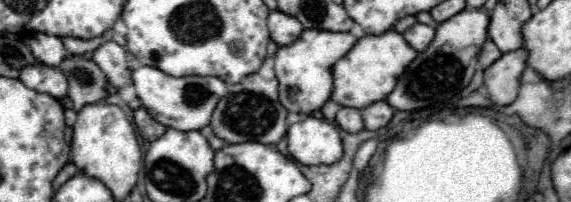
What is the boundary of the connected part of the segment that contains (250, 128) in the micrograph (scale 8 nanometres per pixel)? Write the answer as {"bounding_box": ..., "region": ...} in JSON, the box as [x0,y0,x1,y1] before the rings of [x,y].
{"bounding_box":[212,74,286,144],"region":[[[250,74],[242,82],[232,84],[228,96],[224,96],[214,114],[212,114],[212,130],[226,144],[240,142],[260,142],[260,144],[278,144],[286,134],[286,108],[278,102],[278,80],[264,80],[260,74]]]}

